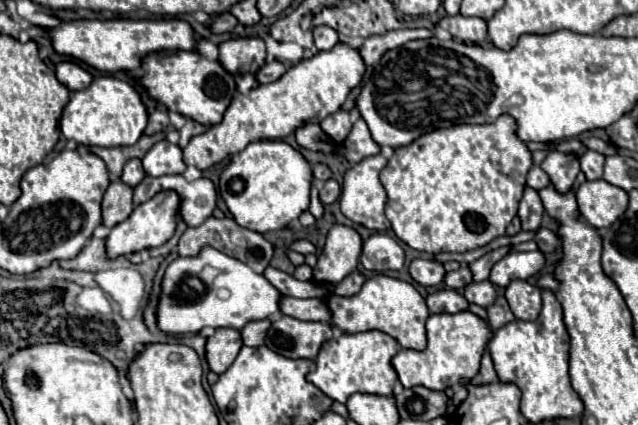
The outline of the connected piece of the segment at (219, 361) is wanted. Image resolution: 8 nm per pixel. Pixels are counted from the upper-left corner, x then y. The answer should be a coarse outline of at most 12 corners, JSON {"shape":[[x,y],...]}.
{"shape":[[217,328],[207,338],[205,358],[223,374],[239,354],[239,330]]}

